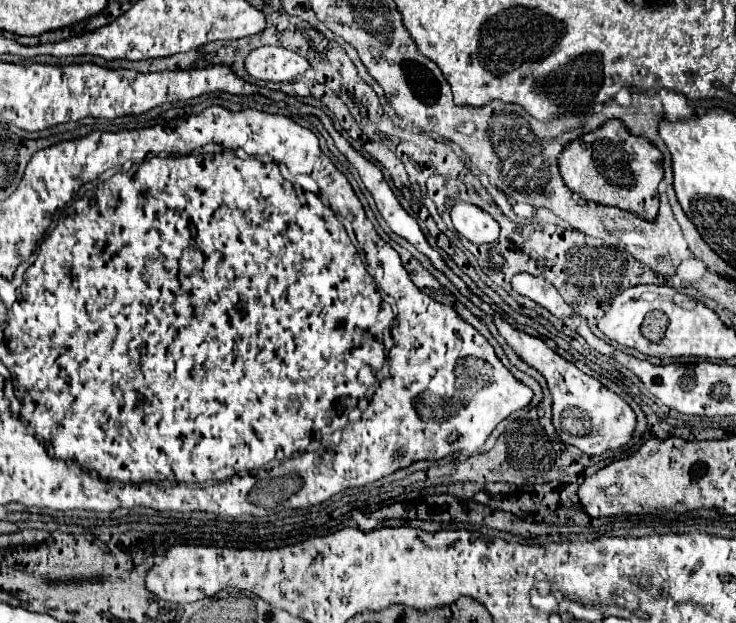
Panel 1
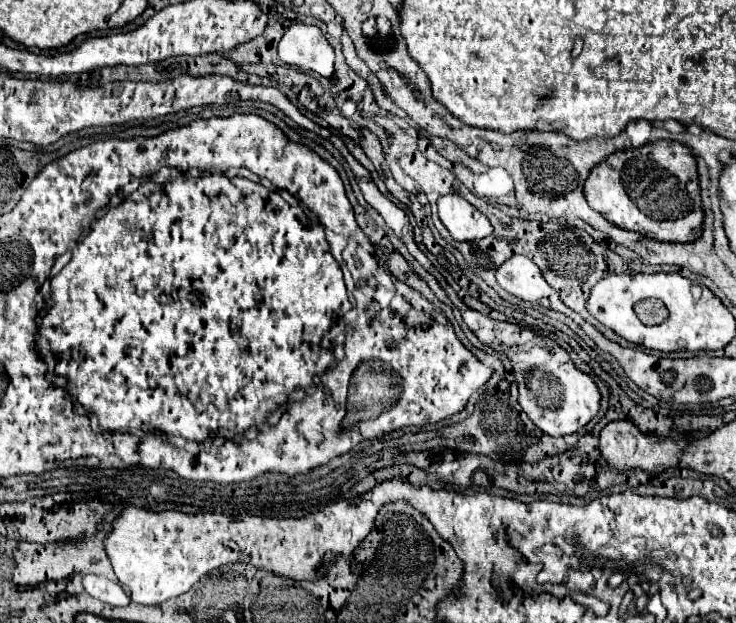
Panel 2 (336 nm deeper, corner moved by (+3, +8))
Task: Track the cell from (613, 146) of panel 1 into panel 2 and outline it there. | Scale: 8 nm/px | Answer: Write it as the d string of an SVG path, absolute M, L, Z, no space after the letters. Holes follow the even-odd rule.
M655 140L639 148L623 148L615 154L609 154L599 166L591 168L591 174L583 188L585 200L593 210L603 214L611 224L617 224L625 230L639 232L653 240L663 242L691 242L701 236L703 208L697 186L697 164L689 148L675 140Z

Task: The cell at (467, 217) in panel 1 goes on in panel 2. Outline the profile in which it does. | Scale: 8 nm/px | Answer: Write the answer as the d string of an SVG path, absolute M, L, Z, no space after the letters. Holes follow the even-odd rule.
M457 194L439 198L439 218L449 230L451 238L459 242L481 240L493 232L491 222Z

